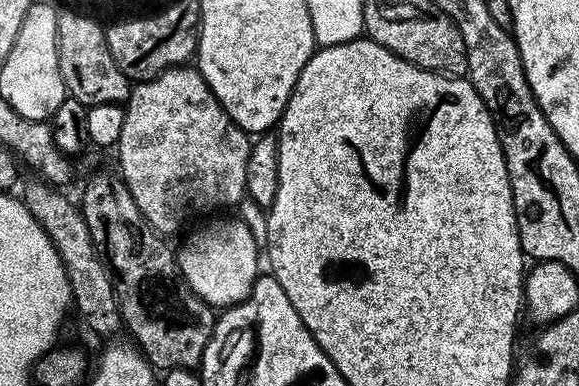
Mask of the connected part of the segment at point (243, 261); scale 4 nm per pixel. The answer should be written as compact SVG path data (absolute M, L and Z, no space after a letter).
M237 216L213 220L199 227L177 250L177 261L184 282L204 303L217 310L235 306L251 294L255 279L259 276L259 258L261 262L253 232Z

